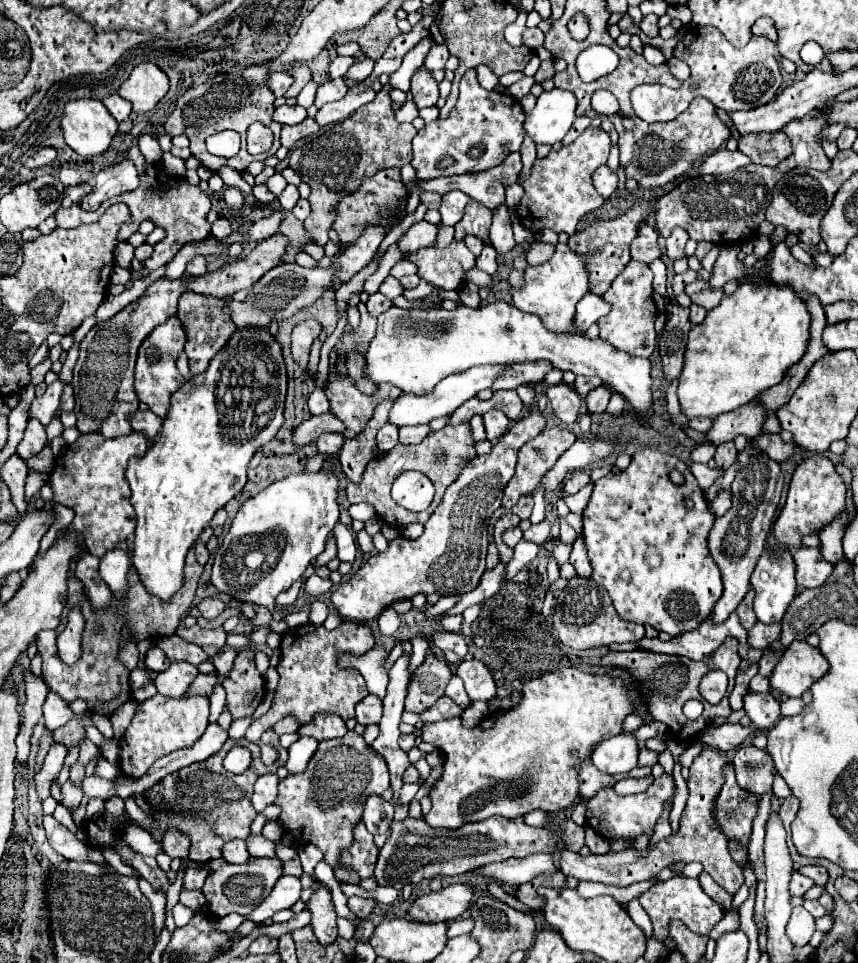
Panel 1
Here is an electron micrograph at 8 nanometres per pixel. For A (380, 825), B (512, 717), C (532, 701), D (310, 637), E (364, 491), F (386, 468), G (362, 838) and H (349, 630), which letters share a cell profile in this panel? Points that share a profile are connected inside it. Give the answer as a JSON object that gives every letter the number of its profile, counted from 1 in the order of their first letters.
{"A":1,"B":2,"C":2,"D":3,"E":4,"F":4,"G":5,"H":3}

